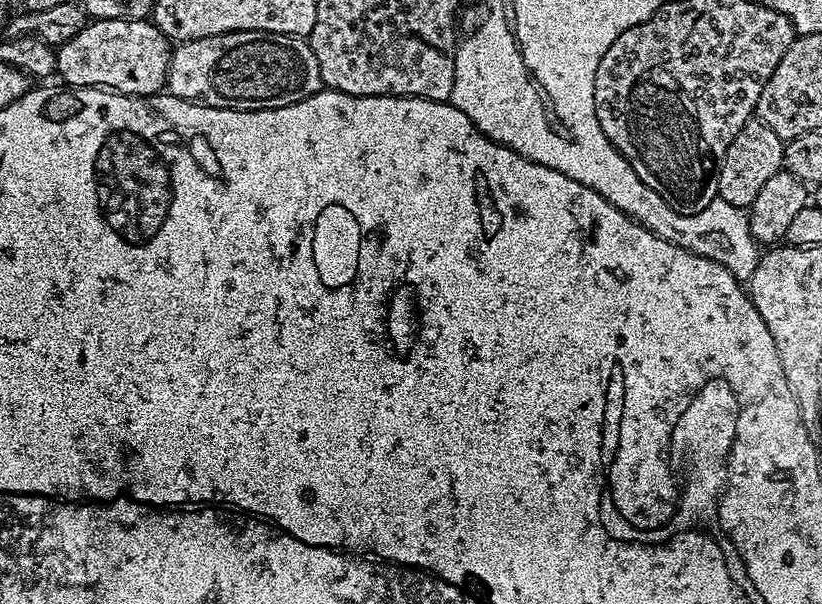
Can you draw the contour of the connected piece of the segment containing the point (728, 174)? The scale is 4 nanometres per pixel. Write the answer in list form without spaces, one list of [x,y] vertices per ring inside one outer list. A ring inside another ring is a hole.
[[[760,119],[746,121],[742,130],[738,130],[734,142],[730,142],[724,161],[720,163],[719,199],[730,202],[730,206],[738,206],[745,210],[751,208],[762,186],[766,186],[766,182],[770,182],[770,178],[774,178],[774,174],[778,174],[784,168],[784,146],[785,141]]]

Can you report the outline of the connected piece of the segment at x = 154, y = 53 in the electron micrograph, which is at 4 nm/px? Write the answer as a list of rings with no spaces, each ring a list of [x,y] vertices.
[[[92,20],[70,42],[55,49],[56,72],[72,88],[102,88],[124,96],[155,96],[165,91],[173,45],[147,20]]]

